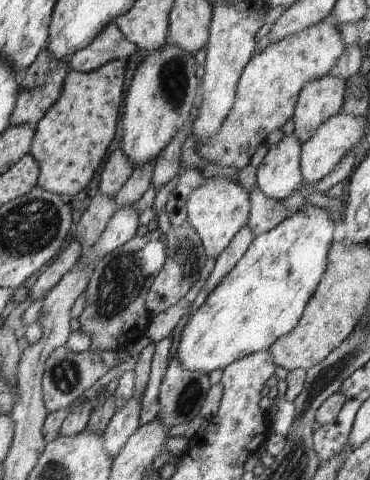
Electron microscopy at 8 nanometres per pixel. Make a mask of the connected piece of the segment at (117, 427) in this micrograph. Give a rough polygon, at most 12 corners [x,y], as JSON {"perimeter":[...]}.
{"perimeter":[[135,394],[116,410],[103,433],[107,456],[115,460],[140,428],[142,400]]}

